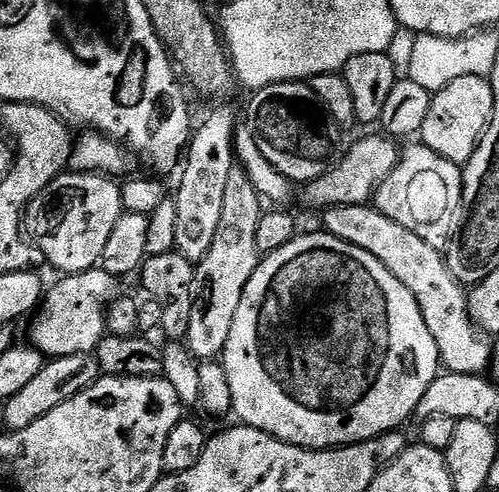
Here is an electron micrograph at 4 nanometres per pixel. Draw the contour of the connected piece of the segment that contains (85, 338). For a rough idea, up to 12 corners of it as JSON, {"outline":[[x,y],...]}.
{"outline":[[62,277],[37,309],[44,357],[91,354],[120,281]]}

